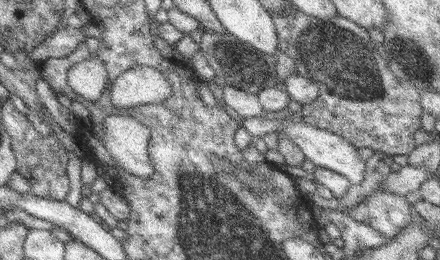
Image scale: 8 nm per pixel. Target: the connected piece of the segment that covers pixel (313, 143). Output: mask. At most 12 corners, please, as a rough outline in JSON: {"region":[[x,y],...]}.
{"region":[[281,115],[276,135],[315,167],[356,185],[365,161],[338,134]]}

